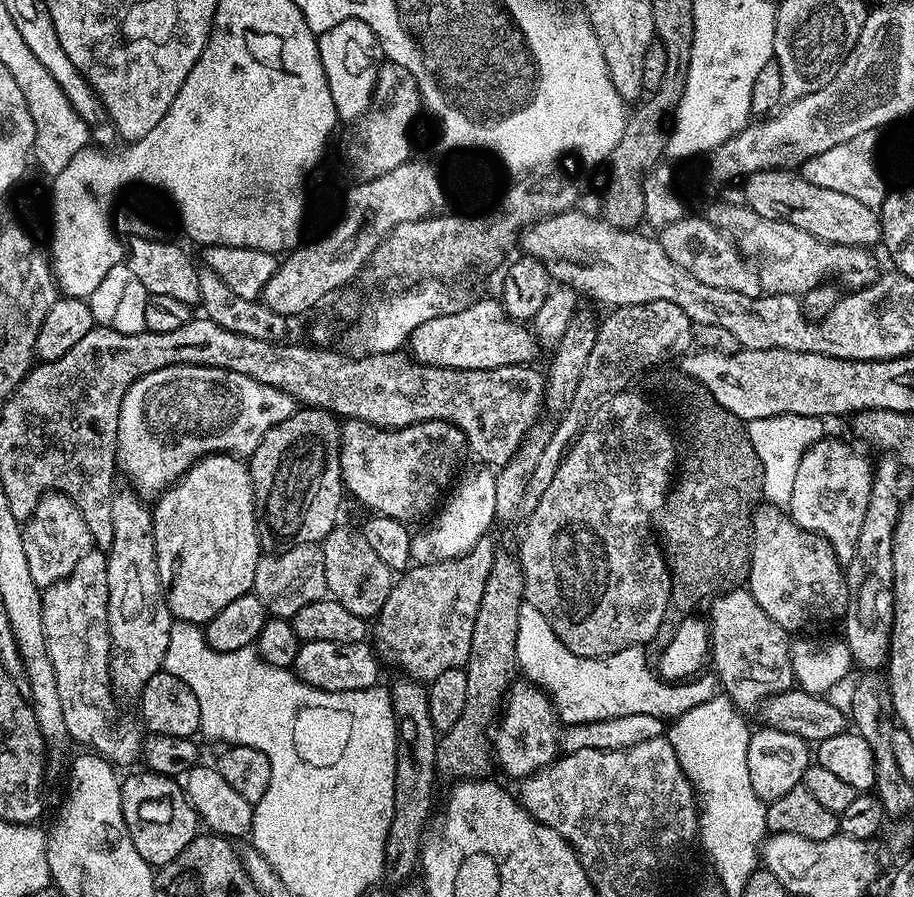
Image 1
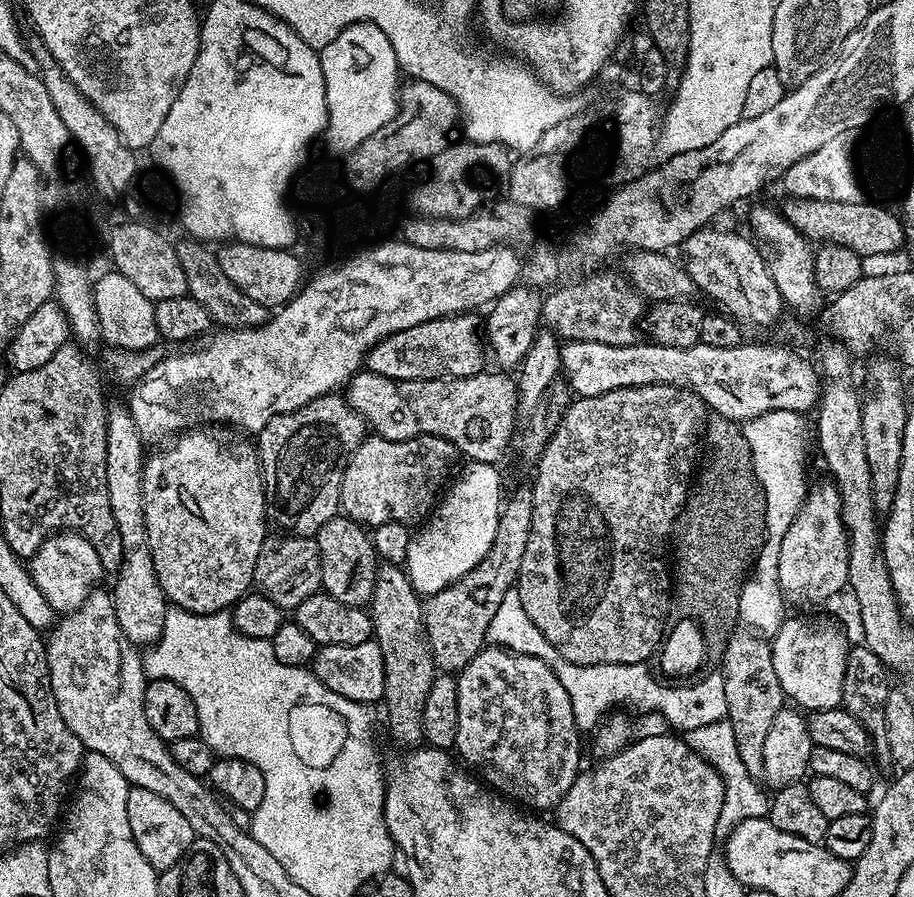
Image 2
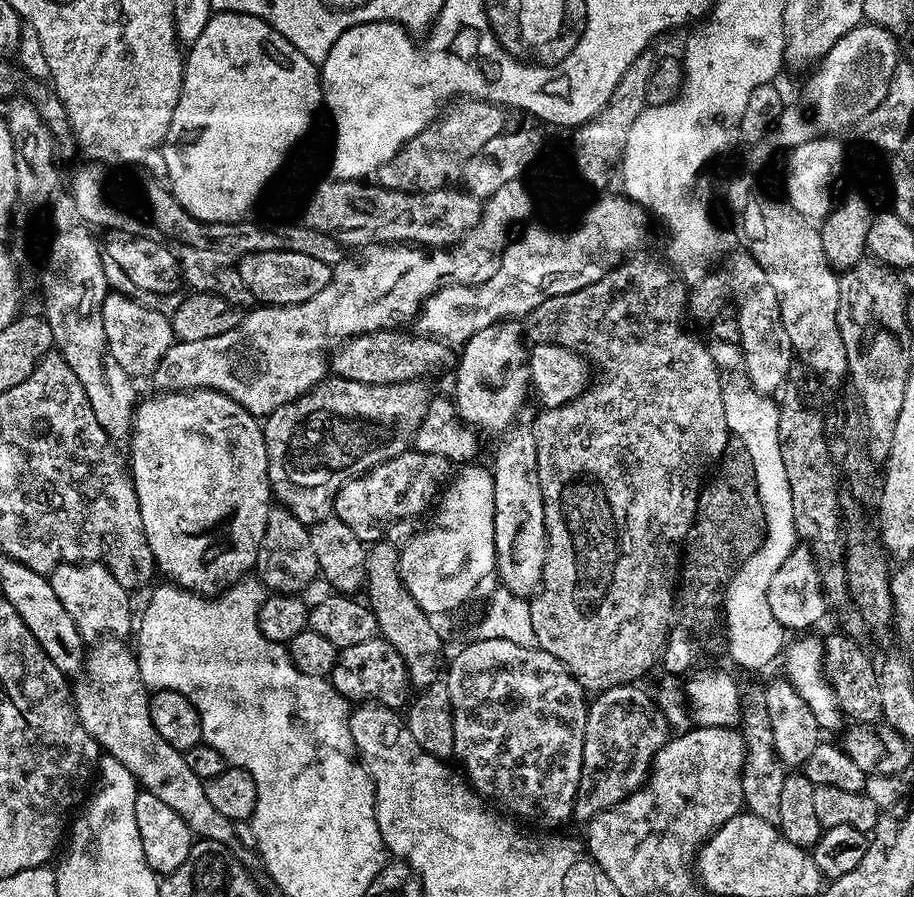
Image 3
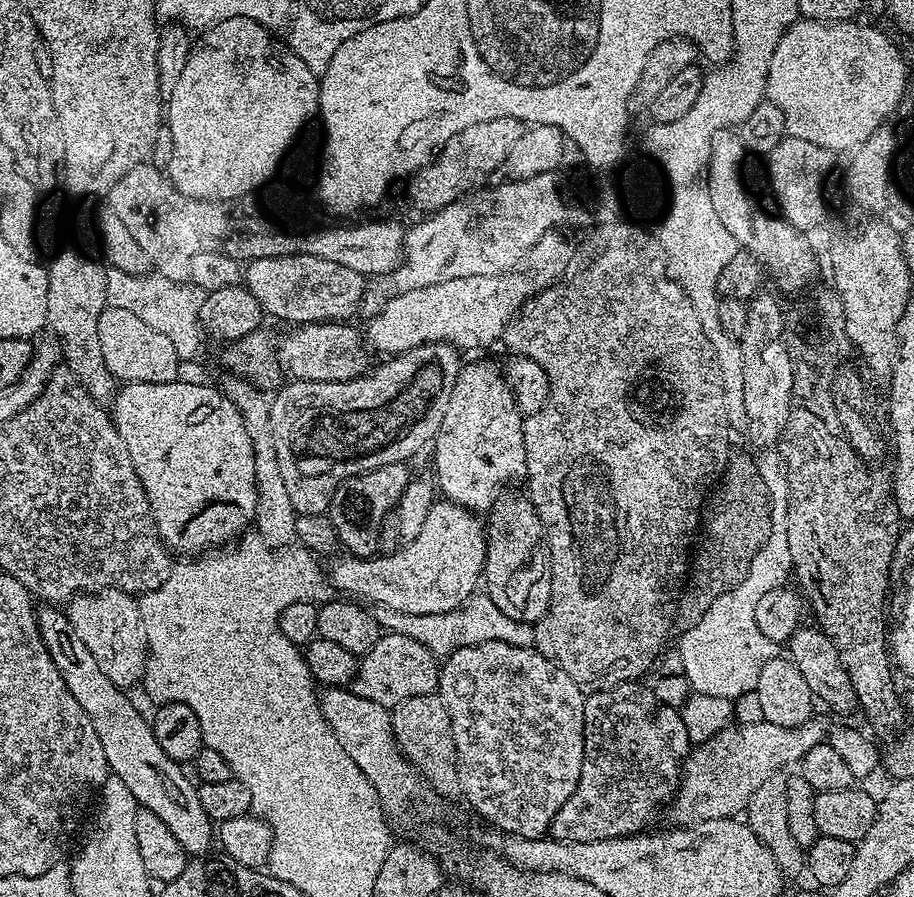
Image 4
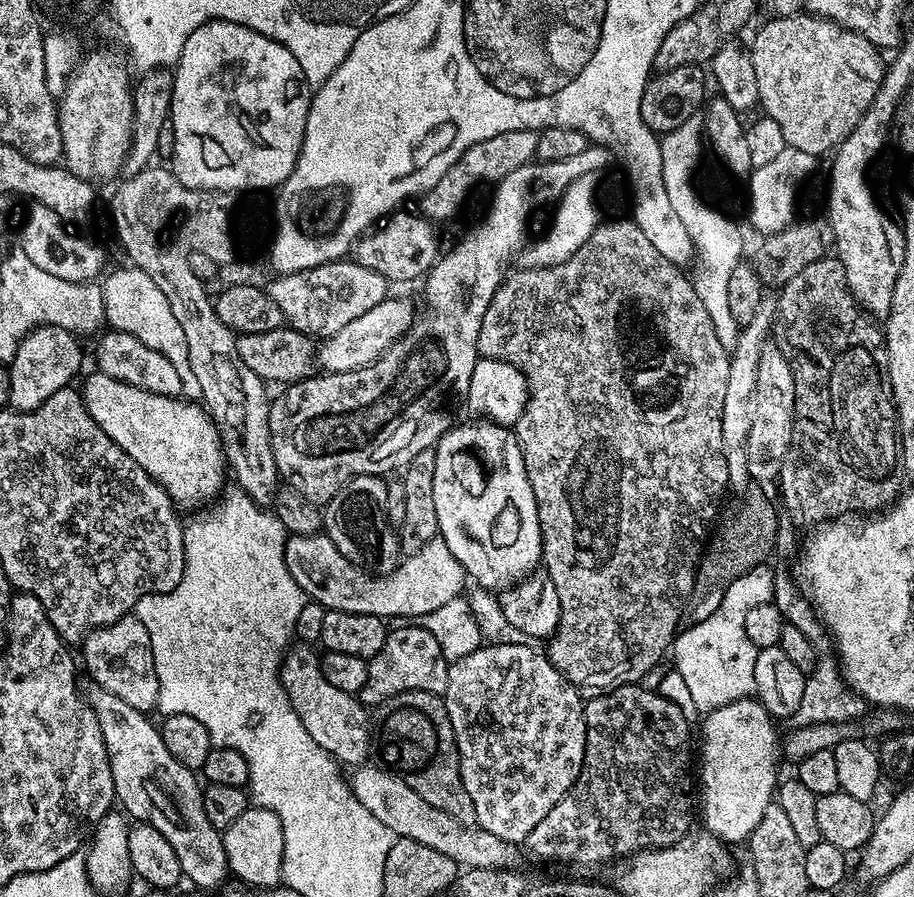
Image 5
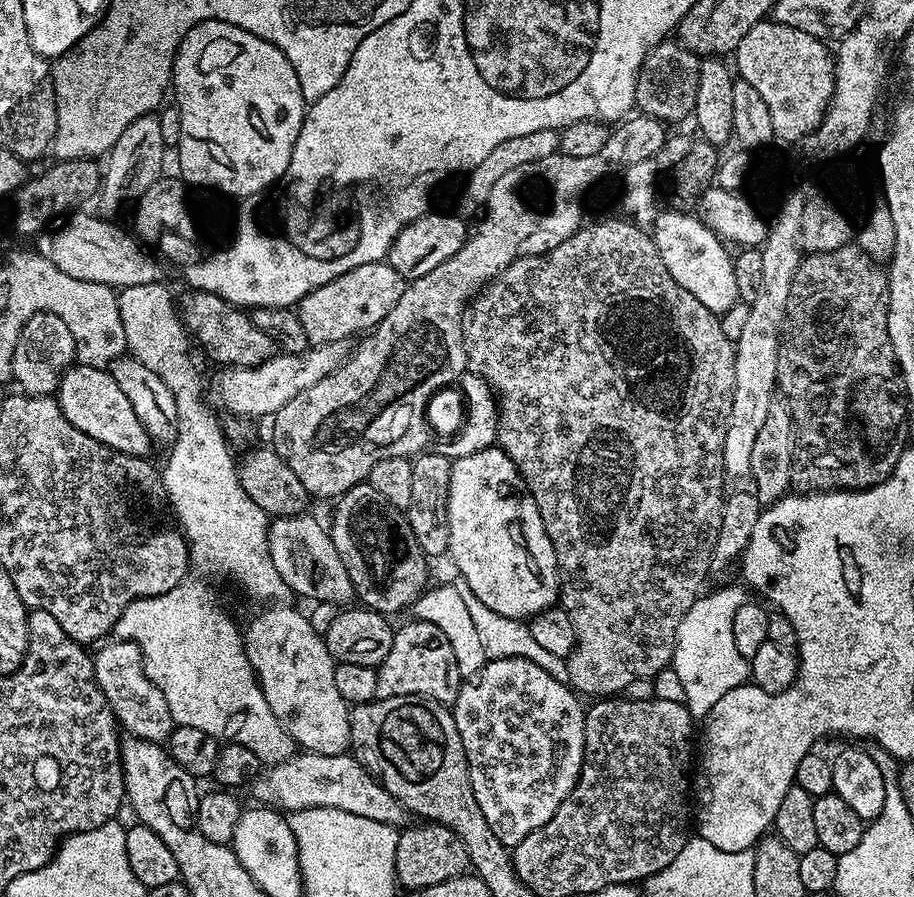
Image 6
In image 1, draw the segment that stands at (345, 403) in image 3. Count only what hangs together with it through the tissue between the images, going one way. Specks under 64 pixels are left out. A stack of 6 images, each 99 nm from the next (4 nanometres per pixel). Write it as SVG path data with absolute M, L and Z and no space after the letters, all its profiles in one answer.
M300 406L258 442L258 450L252 452L247 466L256 499L261 541L280 544L276 546L320 544L337 527L340 499L346 496L344 482L340 479L340 426L341 421L326 409Z

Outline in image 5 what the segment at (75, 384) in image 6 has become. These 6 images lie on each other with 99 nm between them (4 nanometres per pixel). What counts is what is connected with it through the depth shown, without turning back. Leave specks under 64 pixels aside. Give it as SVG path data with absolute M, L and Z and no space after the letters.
M99 370L93 371L93 376L86 376L82 395L94 422L150 478L164 487L177 509L199 509L203 500L215 501L225 491L224 443L207 408L191 399L148 393L138 386L107 377Z

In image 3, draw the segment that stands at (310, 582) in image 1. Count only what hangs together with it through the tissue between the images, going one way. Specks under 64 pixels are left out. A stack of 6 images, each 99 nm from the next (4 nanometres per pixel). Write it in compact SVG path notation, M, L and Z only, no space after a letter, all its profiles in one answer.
M273 506L268 512L266 534L260 543L254 569L260 583L272 594L300 594L312 579L317 579L319 571L318 558L314 558L314 546L310 542L309 525L294 518L294 514L285 508Z

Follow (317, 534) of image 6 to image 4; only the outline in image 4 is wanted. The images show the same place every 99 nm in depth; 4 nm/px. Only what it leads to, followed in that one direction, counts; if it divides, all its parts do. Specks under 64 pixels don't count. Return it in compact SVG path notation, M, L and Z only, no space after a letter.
M451 502L433 503L430 518L422 526L416 540L407 541L396 552L377 555L375 558L357 558L351 554L341 555L341 560L332 564L330 581L337 593L365 605L381 604L393 610L406 611L408 614L442 614L455 612L477 591L484 570L486 551L486 532L477 517Z

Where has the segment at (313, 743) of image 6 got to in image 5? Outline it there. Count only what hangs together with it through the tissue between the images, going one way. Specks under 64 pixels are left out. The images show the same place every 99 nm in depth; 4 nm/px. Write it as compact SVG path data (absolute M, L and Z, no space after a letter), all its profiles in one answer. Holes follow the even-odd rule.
M296 646L280 666L280 681L302 722L306 734L344 766L359 766L369 759L368 747L374 744L370 712L353 693L330 686L320 669L320 656L312 646ZM348 764L348 765L347 765Z

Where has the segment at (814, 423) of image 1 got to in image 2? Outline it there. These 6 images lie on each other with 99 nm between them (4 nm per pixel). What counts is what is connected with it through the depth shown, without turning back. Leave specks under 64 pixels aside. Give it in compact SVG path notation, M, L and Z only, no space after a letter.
M790 410L767 412L753 420L743 421L746 442L750 442L754 470L758 474L758 482L766 498L766 530L768 537L764 541L764 549L756 558L751 569L750 578L745 579L740 588L740 620L749 629L771 638L775 636L786 619L784 604L786 597L780 590L778 582L778 554L786 530L804 505L804 497L808 495L809 485L804 485L804 463L808 460L808 440L810 444L810 424L803 415Z

